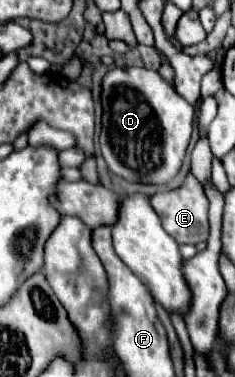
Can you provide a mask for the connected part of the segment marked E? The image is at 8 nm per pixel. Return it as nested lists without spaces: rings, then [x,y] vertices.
[[[188,174],[188,178],[184,180],[184,184],[178,190],[166,190],[166,192],[154,194],[150,198],[150,204],[156,210],[156,214],[160,216],[164,230],[178,244],[196,246],[198,242],[208,240],[208,198],[192,174]]]

